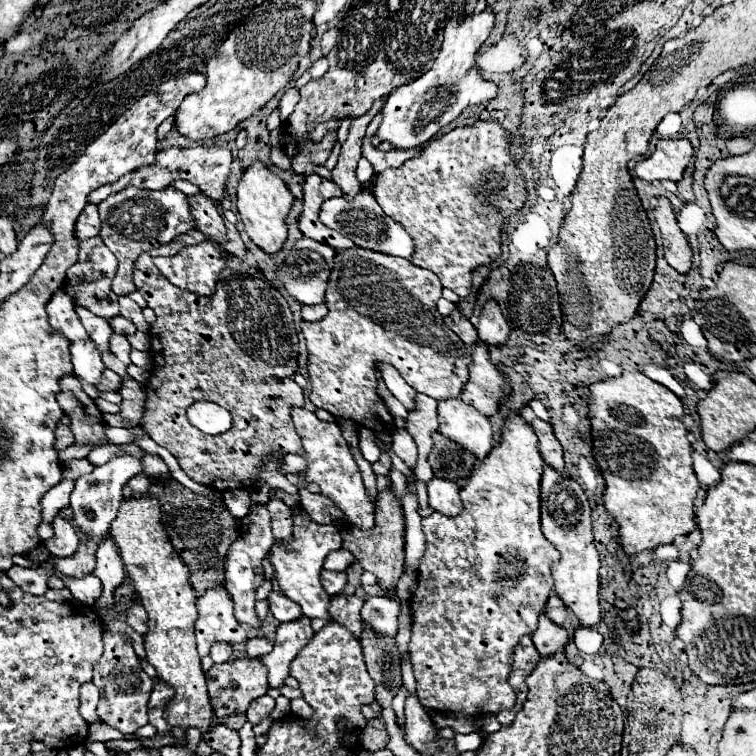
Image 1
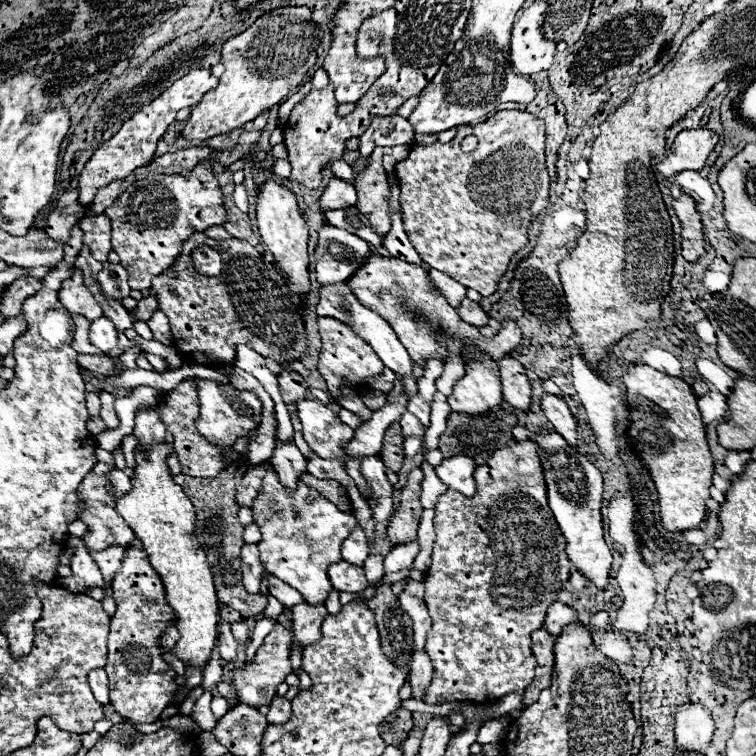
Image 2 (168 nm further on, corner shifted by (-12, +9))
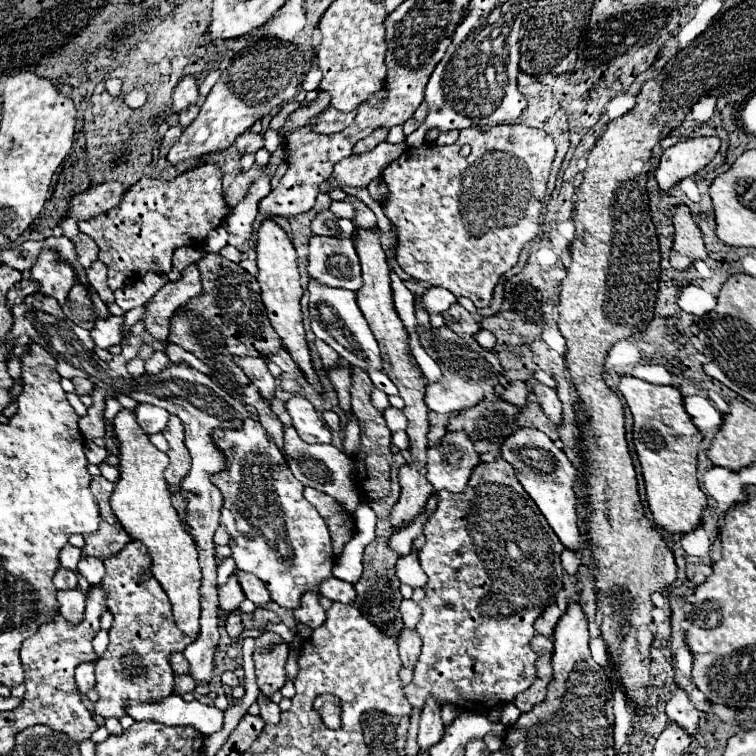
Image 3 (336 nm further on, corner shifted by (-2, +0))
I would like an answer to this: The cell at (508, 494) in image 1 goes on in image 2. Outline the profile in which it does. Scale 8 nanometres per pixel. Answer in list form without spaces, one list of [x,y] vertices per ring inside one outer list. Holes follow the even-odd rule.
[[[532,439],[514,441],[512,445],[496,449],[490,459],[474,471],[474,497],[468,499],[456,491],[446,491],[434,507],[436,541],[432,565],[424,579],[424,603],[434,621],[426,639],[426,653],[434,665],[432,687],[424,697],[426,703],[454,699],[488,703],[508,693],[522,695],[534,679],[536,661],[530,649],[530,633],[542,627],[546,609],[556,601],[572,567],[564,555],[564,537],[548,507],[544,469],[538,453],[540,445]]]

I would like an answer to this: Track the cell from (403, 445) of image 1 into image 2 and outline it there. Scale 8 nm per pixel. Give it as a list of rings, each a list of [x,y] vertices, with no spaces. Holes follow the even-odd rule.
[[[404,413],[400,417],[400,425],[402,425],[402,433],[404,437],[416,437],[416,435],[424,435],[424,425],[418,421],[418,417],[414,417],[412,413]]]

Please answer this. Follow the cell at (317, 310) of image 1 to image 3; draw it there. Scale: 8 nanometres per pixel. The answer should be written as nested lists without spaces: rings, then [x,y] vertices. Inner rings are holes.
[[[312,278],[308,284],[308,292],[310,292],[310,320],[312,320],[310,326],[312,326],[312,332],[316,334],[316,338],[320,338],[328,346],[332,346],[342,358],[346,358],[350,362],[350,366],[358,366],[362,370],[370,370],[370,368],[382,370],[378,342],[376,342],[374,334],[370,332],[370,326],[366,324],[358,304],[356,304],[356,294],[350,290],[324,286]]]

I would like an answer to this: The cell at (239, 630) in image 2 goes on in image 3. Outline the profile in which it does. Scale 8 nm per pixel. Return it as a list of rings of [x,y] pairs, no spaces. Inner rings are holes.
[[[236,610],[232,614],[228,614],[228,618],[224,622],[224,628],[226,628],[226,632],[228,632],[230,638],[238,638],[240,636],[240,632],[244,630],[244,624],[242,624],[242,618],[238,616]]]

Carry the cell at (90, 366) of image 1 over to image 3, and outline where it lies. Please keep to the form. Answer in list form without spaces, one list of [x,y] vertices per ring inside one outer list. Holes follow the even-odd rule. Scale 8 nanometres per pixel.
[[[108,316],[108,318],[100,318],[98,324],[94,326],[92,340],[96,342],[96,346],[100,348],[110,348],[114,344],[122,344],[124,342],[124,318],[122,316]]]

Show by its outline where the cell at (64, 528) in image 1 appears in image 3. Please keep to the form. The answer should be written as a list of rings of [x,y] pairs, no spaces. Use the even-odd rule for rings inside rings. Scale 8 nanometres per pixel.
[[[60,590],[58,592],[58,602],[60,602],[60,614],[68,620],[68,624],[80,624],[84,618],[84,604],[86,596],[80,590]]]

